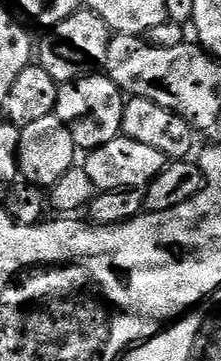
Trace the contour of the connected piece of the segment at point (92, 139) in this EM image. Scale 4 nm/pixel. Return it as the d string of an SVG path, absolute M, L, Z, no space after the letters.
M107 74L87 75L69 83L60 84L58 101L54 114L60 118L62 125L70 129L70 137L74 137L77 148L87 153L106 145L106 141L121 138L122 113L126 96L124 92L110 81Z

